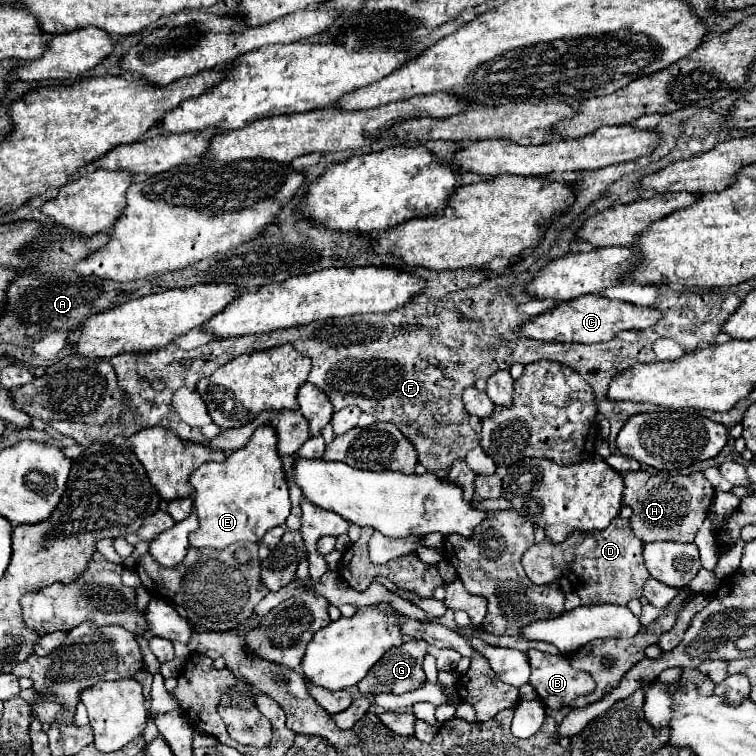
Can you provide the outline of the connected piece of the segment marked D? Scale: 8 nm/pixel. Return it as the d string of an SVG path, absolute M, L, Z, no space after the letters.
M615 517L607 529L593 531L587 537L575 531L559 545L549 543L549 539L531 545L523 555L523 565L527 577L535 585L551 583L561 575L581 583L587 589L577 591L581 597L581 605L597 605L597 603L627 605L629 599L641 597L641 585L649 579L649 571L645 569L641 551L643 543L637 541L637 537L633 537L629 521Z

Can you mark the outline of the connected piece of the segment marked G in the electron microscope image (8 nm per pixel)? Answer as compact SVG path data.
M403 637L403 643L395 649L389 649L377 665L363 677L357 687L363 695L377 693L407 693L415 691L425 683L423 657L427 653L427 643L423 639Z

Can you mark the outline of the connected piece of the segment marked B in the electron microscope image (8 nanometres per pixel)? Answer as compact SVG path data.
M529 649L527 655L533 669L529 683L535 687L539 699L545 701L545 707L567 707L577 695L585 695L595 689L591 675L573 669L567 657L553 657L537 649Z

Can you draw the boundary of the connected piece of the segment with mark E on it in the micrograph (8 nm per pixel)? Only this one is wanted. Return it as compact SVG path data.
M261 425L251 435L251 441L233 451L223 463L209 461L191 473L189 481L195 489L193 511L199 517L199 529L189 535L191 547L225 549L239 541L261 541L269 529L285 523L291 503L283 463L275 445L275 431L269 425Z

